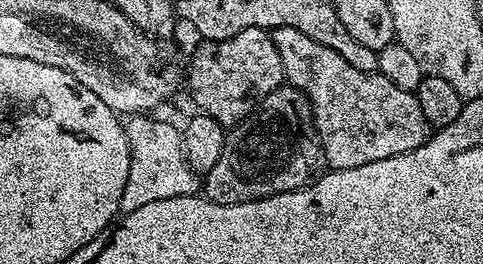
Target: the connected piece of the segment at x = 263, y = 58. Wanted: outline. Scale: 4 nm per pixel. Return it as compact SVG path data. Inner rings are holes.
M250 28L241 30L241 34L233 34L233 38L224 40L203 40L195 48L191 56L191 69L186 69L185 84L191 87L191 96L200 113L217 118L225 126L234 126L246 120L252 112L275 88L284 83L281 54L277 54L277 46L273 46L273 38L266 28Z

